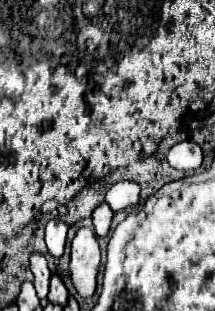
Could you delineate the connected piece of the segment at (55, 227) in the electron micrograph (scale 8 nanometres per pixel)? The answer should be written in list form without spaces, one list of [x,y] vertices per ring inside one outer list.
[[[50,220],[46,224],[46,246],[54,258],[64,254],[66,232],[68,232],[68,224],[62,220]]]

